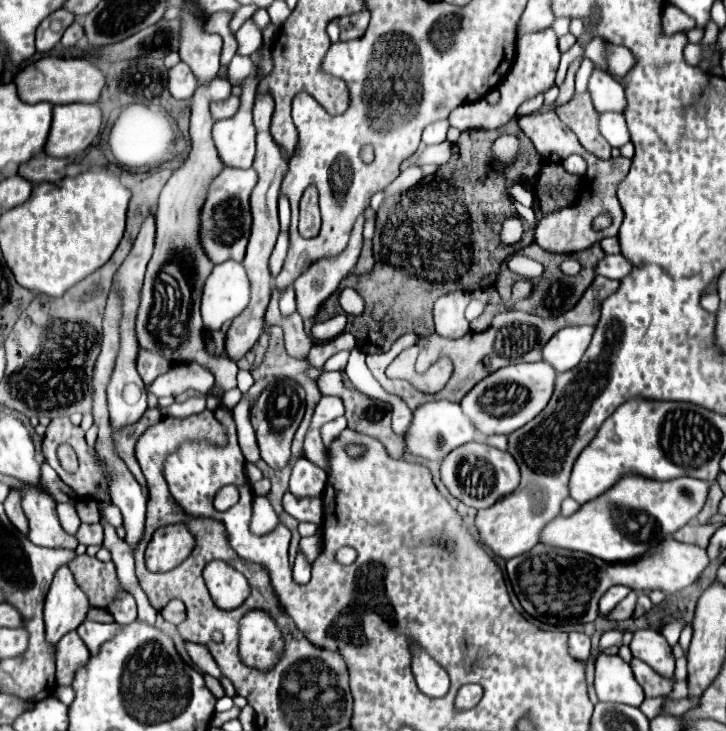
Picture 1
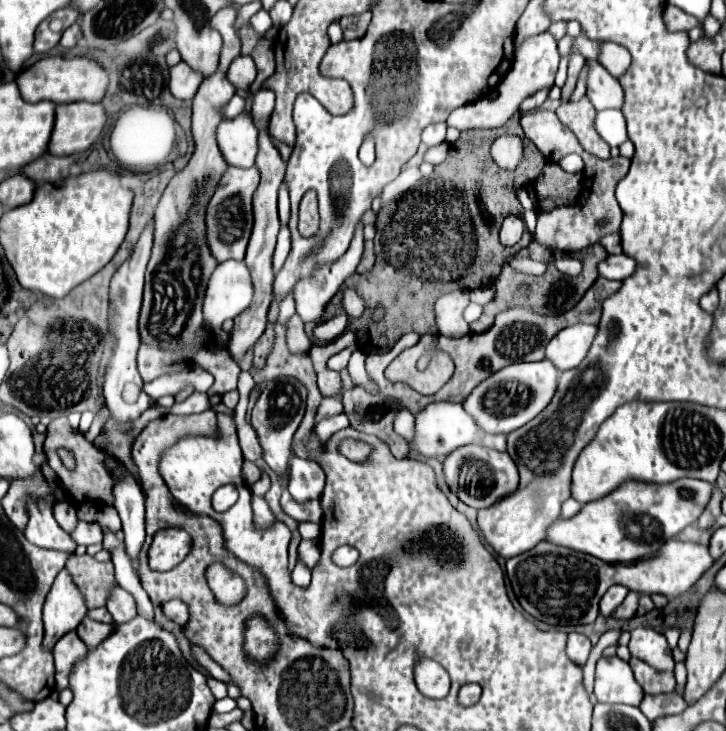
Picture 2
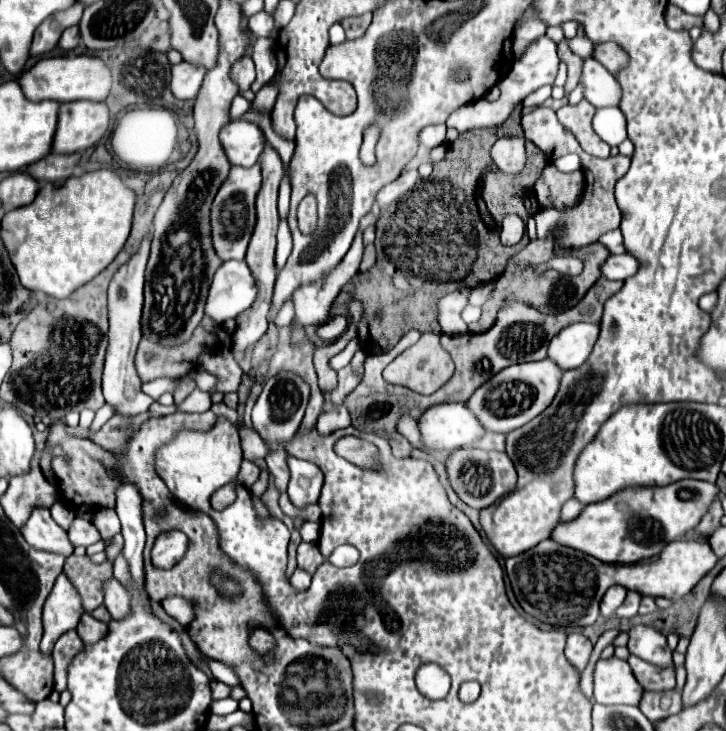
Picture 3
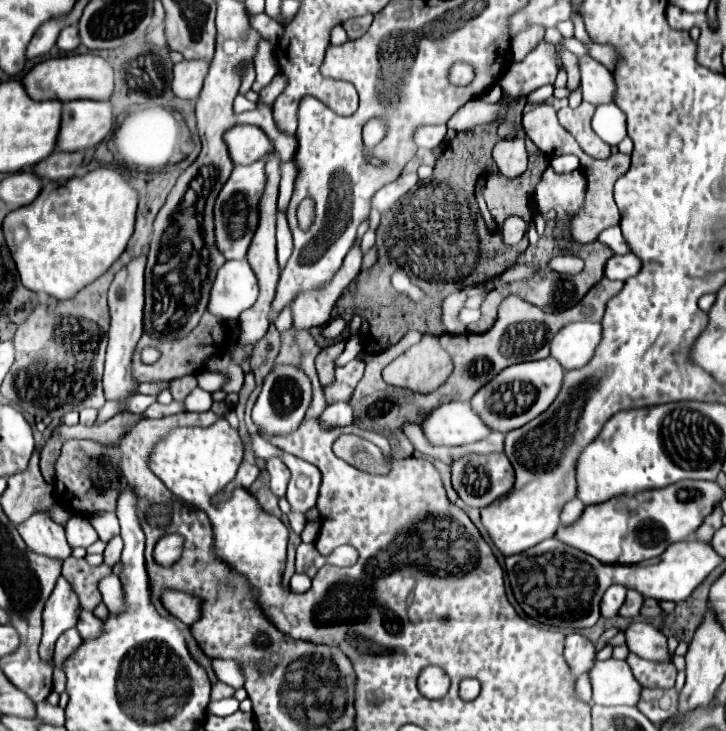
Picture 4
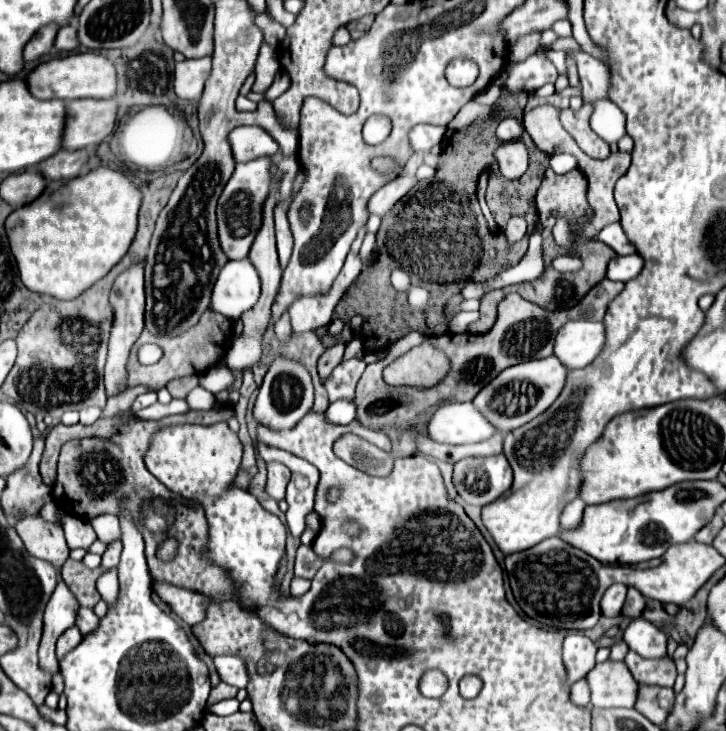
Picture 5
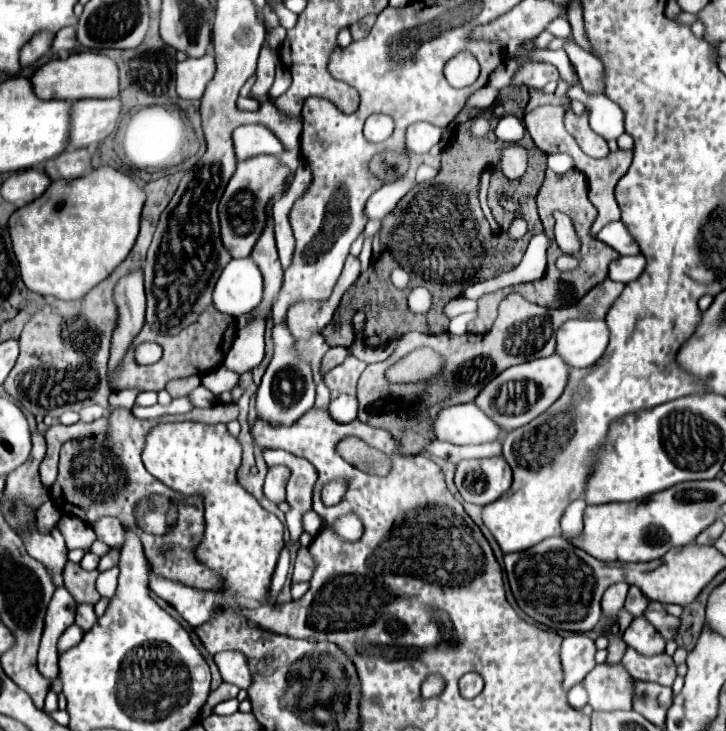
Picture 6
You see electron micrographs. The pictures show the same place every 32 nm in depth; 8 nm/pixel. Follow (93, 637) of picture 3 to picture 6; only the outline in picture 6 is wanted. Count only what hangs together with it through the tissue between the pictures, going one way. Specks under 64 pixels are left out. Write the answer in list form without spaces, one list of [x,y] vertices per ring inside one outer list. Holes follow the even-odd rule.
[[[78,604],[76,606],[76,624],[84,630],[90,630],[96,622],[96,614],[94,614],[94,606],[92,604]]]

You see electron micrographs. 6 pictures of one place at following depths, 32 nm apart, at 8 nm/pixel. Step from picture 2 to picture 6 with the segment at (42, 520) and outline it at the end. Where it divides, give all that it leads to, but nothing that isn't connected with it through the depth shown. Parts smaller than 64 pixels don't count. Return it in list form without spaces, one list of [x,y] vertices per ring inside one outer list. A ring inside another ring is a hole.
[[[32,520],[30,526],[32,526],[32,530],[30,530],[30,534],[28,534],[28,540],[24,542],[28,554],[30,554],[32,558],[40,560],[40,562],[48,568],[48,572],[50,572],[52,582],[54,582],[56,588],[58,588],[58,586],[64,586],[62,570],[64,570],[64,566],[66,566],[66,562],[68,562],[68,558],[66,558],[68,550],[66,550],[66,544],[64,544],[62,534],[54,528],[50,534],[42,536],[42,534],[38,532],[34,520]]]

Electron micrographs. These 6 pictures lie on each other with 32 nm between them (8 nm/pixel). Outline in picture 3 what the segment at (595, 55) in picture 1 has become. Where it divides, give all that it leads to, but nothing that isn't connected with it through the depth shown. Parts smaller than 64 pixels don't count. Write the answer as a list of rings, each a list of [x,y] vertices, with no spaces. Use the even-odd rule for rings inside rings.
[[[576,36],[576,38],[568,40],[568,48],[570,48],[574,54],[586,58],[586,56],[592,56],[592,48],[594,48],[594,44],[592,44],[588,38],[580,38],[580,36]]]

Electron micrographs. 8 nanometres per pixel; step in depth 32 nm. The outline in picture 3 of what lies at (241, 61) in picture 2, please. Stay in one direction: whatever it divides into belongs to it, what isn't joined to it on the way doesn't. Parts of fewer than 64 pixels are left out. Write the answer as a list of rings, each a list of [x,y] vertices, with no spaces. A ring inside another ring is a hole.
[[[248,58],[240,60],[240,62],[232,68],[232,74],[234,74],[234,78],[236,78],[236,82],[238,82],[240,90],[248,90],[248,88],[252,86],[254,78],[256,78],[254,62],[252,62],[252,60],[248,60]]]

